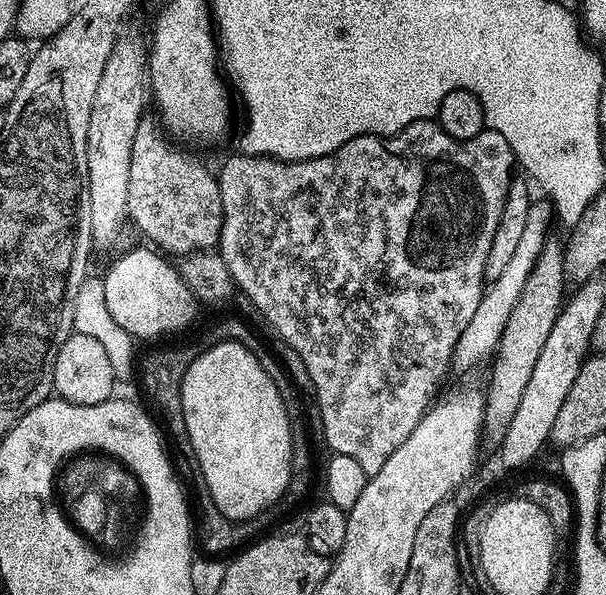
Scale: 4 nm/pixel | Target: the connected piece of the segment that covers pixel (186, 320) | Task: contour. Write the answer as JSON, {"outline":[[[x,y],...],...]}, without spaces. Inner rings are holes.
{"outline":[[[135,248],[117,257],[107,276],[102,277],[109,314],[113,314],[113,319],[139,342],[155,340],[189,327],[197,309],[197,301],[179,276],[178,267],[158,251],[147,248]]]}

